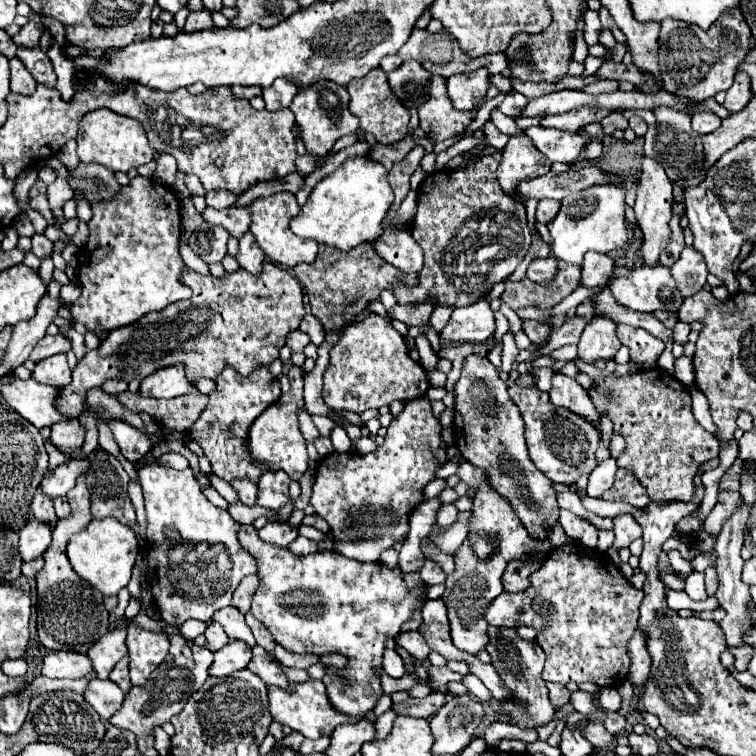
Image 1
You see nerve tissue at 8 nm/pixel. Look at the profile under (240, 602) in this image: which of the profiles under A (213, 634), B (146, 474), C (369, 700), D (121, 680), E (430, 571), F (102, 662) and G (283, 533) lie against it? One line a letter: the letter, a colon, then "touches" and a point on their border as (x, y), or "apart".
A: apart
B: touches (238, 586)
C: touches (254, 590)
D: apart
E: apart
F: apart
G: apart

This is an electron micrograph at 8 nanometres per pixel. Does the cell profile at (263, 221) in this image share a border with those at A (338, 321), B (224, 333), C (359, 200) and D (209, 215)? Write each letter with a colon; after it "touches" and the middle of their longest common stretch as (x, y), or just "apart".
A: touches (309, 263)
B: touches (275, 263)
C: touches (298, 234)
D: touches (250, 217)

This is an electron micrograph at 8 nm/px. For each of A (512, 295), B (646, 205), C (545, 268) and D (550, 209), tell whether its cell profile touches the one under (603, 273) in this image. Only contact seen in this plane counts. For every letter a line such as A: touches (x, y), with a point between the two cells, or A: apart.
A: touches (580, 274)
B: apart
C: apart
D: apart

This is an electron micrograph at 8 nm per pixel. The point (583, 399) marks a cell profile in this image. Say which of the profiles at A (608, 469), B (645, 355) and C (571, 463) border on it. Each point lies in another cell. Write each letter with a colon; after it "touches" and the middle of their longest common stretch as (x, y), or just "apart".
A: apart
B: apart
C: touches (573, 413)

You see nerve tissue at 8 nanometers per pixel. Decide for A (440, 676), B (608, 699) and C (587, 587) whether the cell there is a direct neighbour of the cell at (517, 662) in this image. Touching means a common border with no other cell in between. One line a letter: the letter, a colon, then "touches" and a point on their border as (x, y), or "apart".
A: apart
B: apart
C: touches (544, 660)

